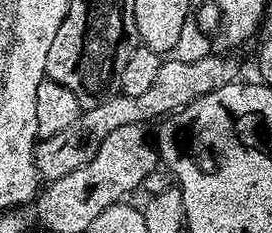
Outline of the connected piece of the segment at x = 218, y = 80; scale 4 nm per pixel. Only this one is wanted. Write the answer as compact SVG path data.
M211 56L204 60L185 62L171 57L163 61L155 82L140 96L124 96L121 92L107 96L95 106L83 109L76 124L64 128L64 132L56 132L56 136L41 139L34 148L34 163L39 179L51 183L68 176L68 172L76 172L76 168L84 168L88 160L96 156L108 132L116 132L116 128L124 128L124 124L150 124L153 118L158 120L169 116L175 110L183 110L192 104L192 100L208 96L208 92L216 92L216 88L224 88L224 84L235 81L235 78L234 62L230 58Z

